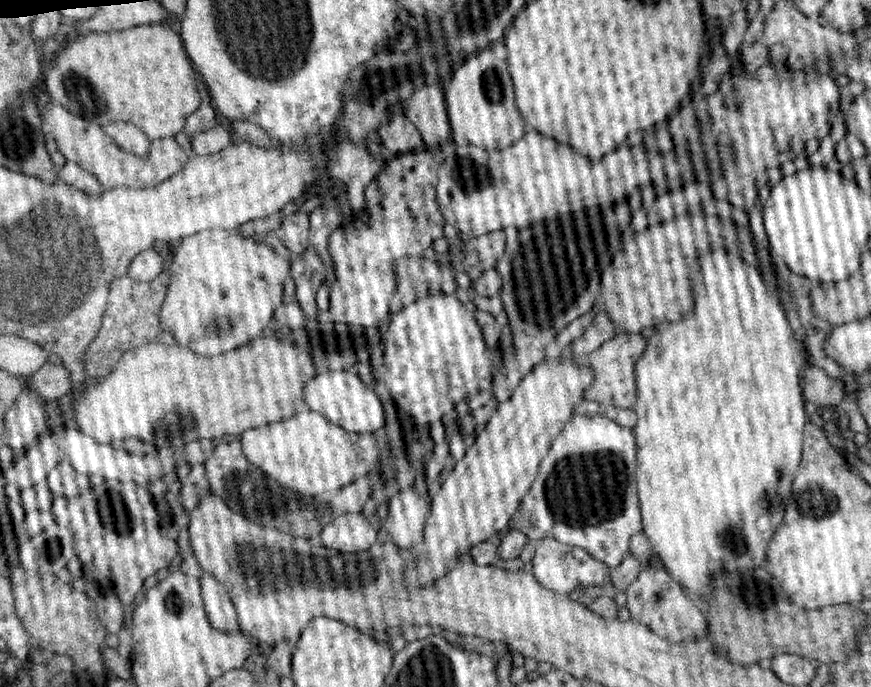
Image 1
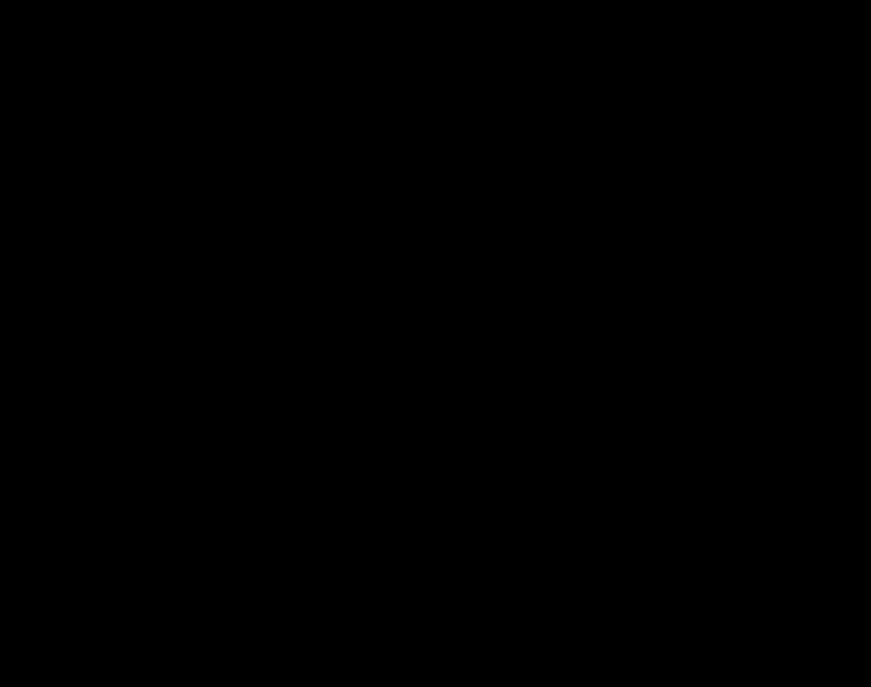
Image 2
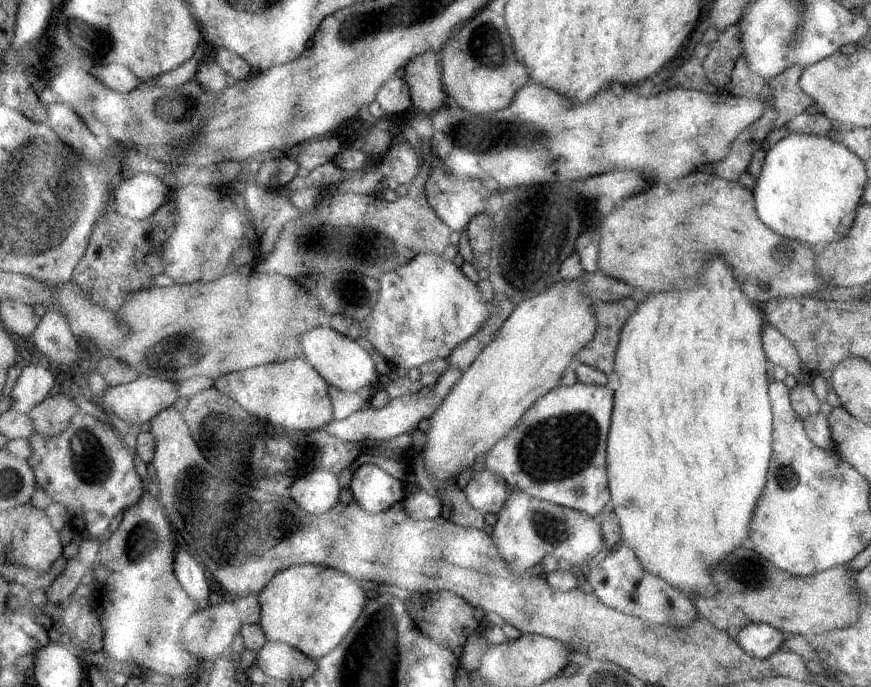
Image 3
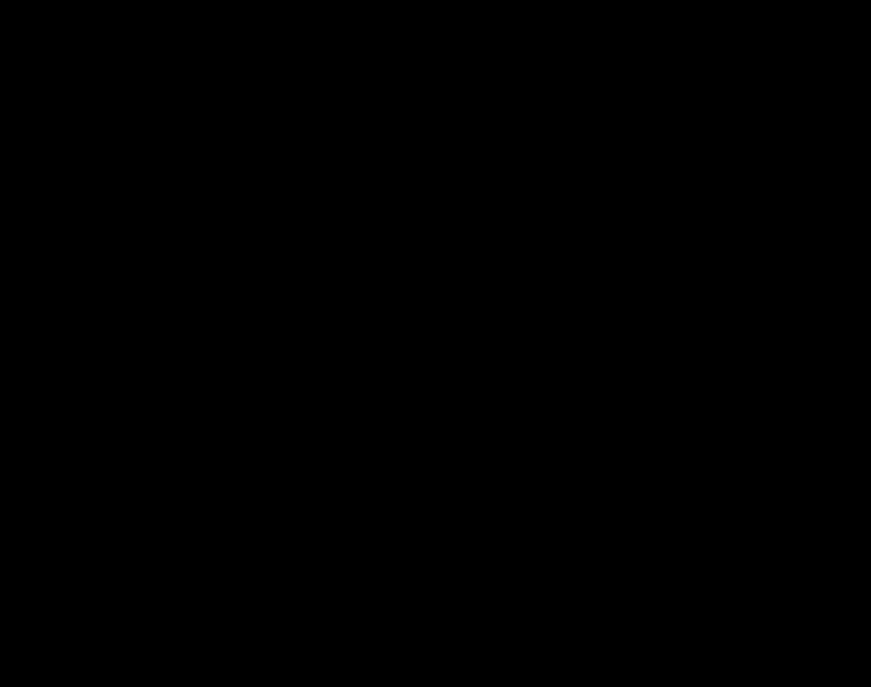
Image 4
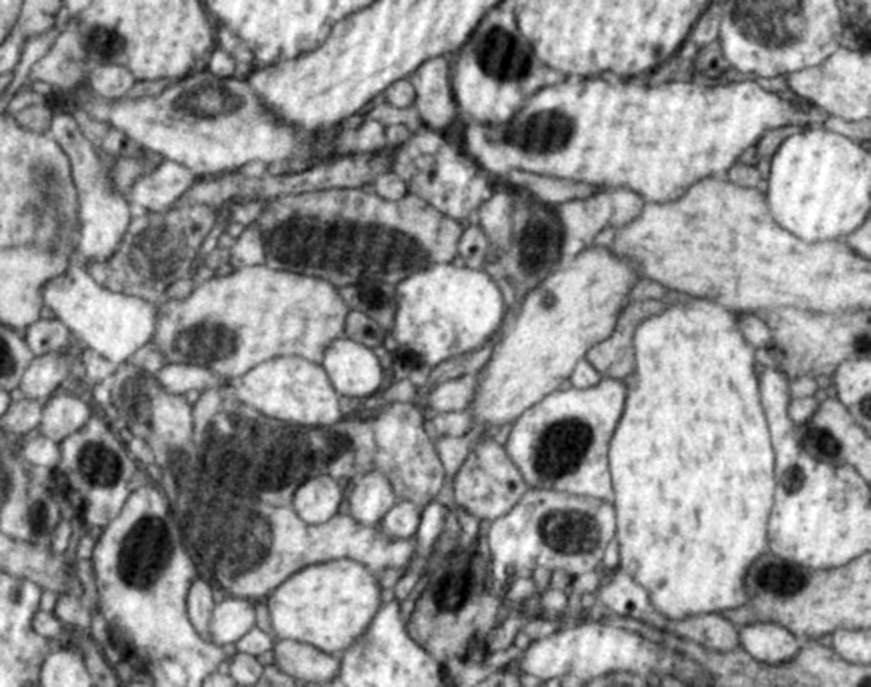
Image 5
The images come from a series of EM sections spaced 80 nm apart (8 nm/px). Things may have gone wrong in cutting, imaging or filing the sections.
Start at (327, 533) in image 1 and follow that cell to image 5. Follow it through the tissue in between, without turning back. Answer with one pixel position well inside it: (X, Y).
(317, 502)

